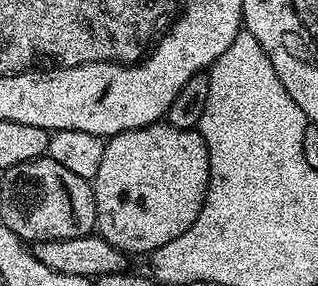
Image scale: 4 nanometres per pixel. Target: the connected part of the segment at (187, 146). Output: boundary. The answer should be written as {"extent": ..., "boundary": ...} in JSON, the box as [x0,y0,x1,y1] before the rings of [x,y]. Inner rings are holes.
{"extent":[93,122,208,254],"boundary":[[[156,122],[144,128],[119,132],[104,143],[101,170],[97,170],[93,181],[98,235],[124,254],[155,252],[161,246],[173,242],[173,238],[185,234],[185,230],[197,222],[197,214],[201,214],[201,206],[207,197],[208,182],[207,147],[198,131]]]}

